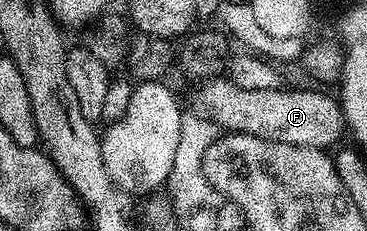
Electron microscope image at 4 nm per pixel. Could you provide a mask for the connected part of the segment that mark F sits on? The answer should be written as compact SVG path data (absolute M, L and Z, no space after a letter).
M228 78L208 80L199 83L197 88L193 107L198 115L230 132L243 132L265 140L279 140L292 146L323 150L333 149L333 144L348 132L341 103L326 92L289 86L272 90L244 90Z

